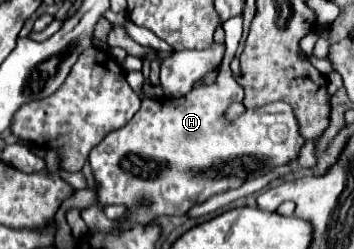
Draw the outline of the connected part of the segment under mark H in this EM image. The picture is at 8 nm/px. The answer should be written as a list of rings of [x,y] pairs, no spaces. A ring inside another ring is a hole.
[[[231,17],[223,23],[225,29],[225,57],[221,61],[221,73],[219,79],[213,85],[203,87],[201,91],[193,89],[181,99],[143,99],[141,109],[137,115],[119,131],[113,131],[107,135],[91,153],[89,153],[89,165],[95,179],[95,191],[97,191],[97,203],[91,207],[85,207],[81,211],[83,221],[87,223],[89,233],[113,233],[113,231],[125,231],[133,225],[147,225],[161,215],[185,215],[193,205],[203,203],[215,193],[223,193],[229,189],[241,187],[245,181],[263,177],[271,173],[273,169],[281,165],[289,165],[297,161],[299,149],[305,145],[307,139],[299,133],[299,121],[293,113],[293,107],[289,107],[283,101],[267,103],[255,109],[245,109],[243,115],[229,121],[225,119],[225,111],[233,101],[243,101],[243,87],[233,79],[233,73],[229,69],[229,61],[237,51],[239,39],[241,39],[241,23],[243,17]],[[145,161],[155,161],[165,171],[151,171],[145,169]],[[107,205],[123,205],[129,209],[129,217],[123,223],[115,223],[105,217],[103,209]]]

